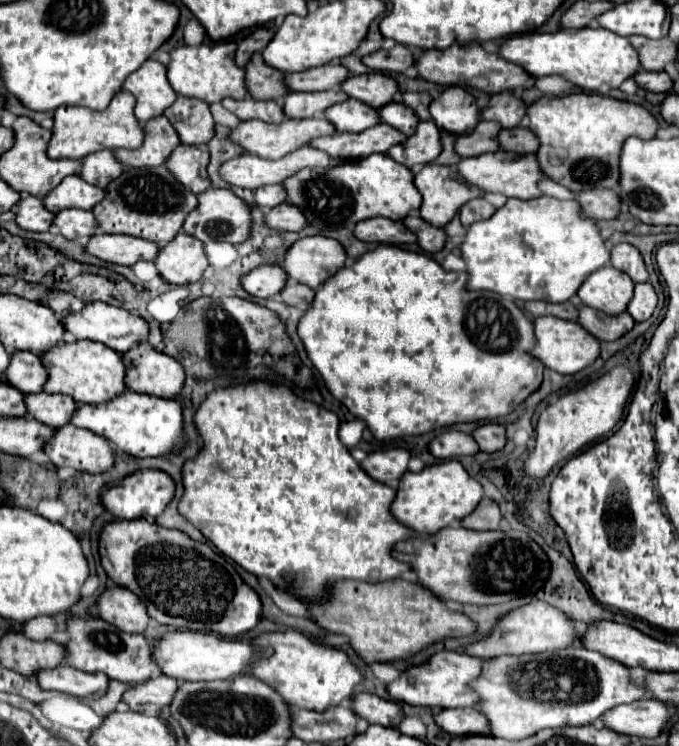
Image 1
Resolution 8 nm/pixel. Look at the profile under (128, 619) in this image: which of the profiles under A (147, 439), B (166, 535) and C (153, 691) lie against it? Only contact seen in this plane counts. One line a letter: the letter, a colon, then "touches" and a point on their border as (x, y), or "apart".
A: apart
B: touches (139, 599)
C: apart

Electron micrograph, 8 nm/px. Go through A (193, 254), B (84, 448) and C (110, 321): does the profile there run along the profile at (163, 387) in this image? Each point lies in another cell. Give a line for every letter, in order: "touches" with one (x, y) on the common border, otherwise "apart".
A: apart
B: apart
C: touches (134, 347)

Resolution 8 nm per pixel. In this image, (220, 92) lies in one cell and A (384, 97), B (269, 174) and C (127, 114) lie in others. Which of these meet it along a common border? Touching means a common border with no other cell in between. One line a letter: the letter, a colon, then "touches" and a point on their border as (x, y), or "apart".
A: apart
B: apart
C: apart

